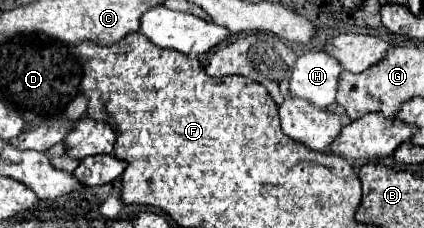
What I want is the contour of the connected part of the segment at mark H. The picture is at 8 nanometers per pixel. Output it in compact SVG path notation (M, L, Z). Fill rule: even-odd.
M306 52L294 64L290 96L306 98L318 108L328 108L336 100L342 64L326 52Z

